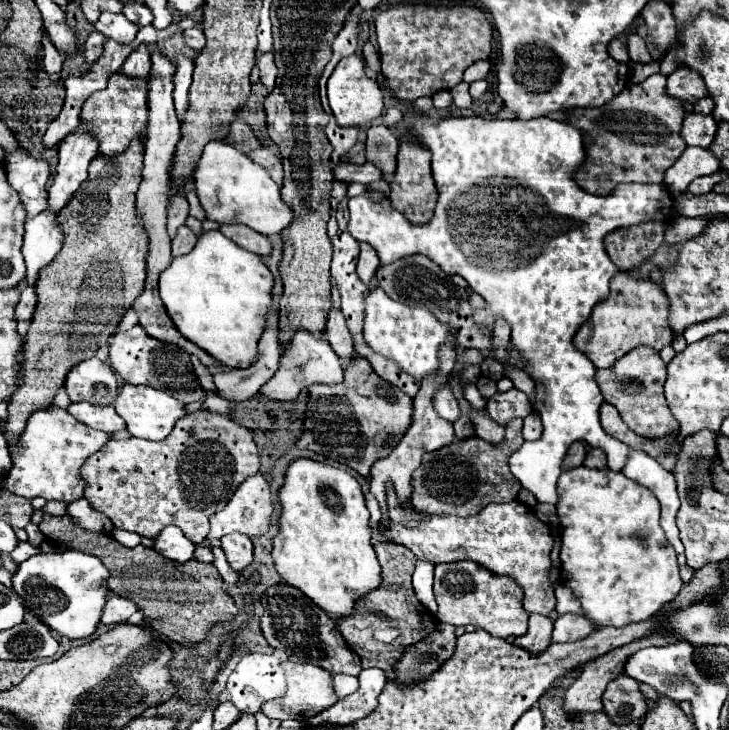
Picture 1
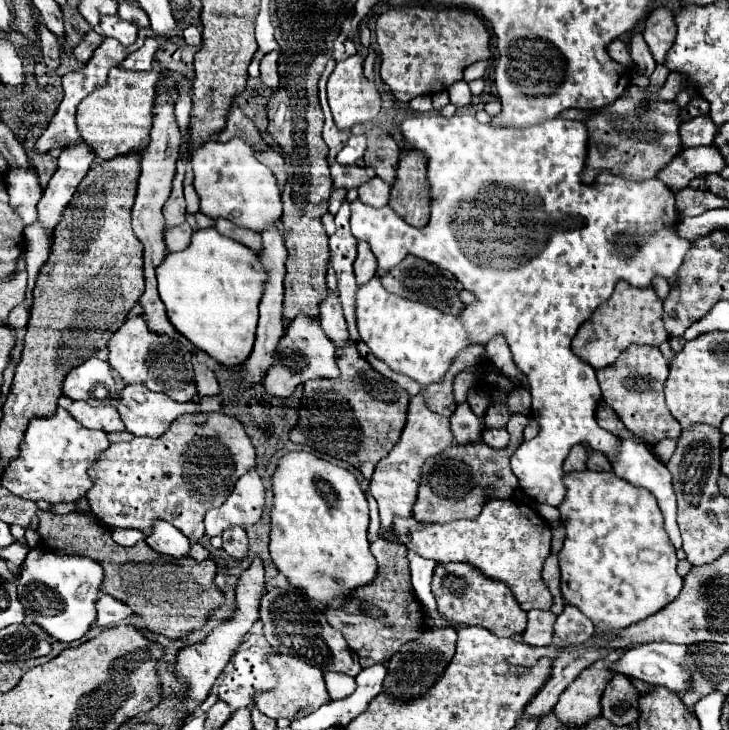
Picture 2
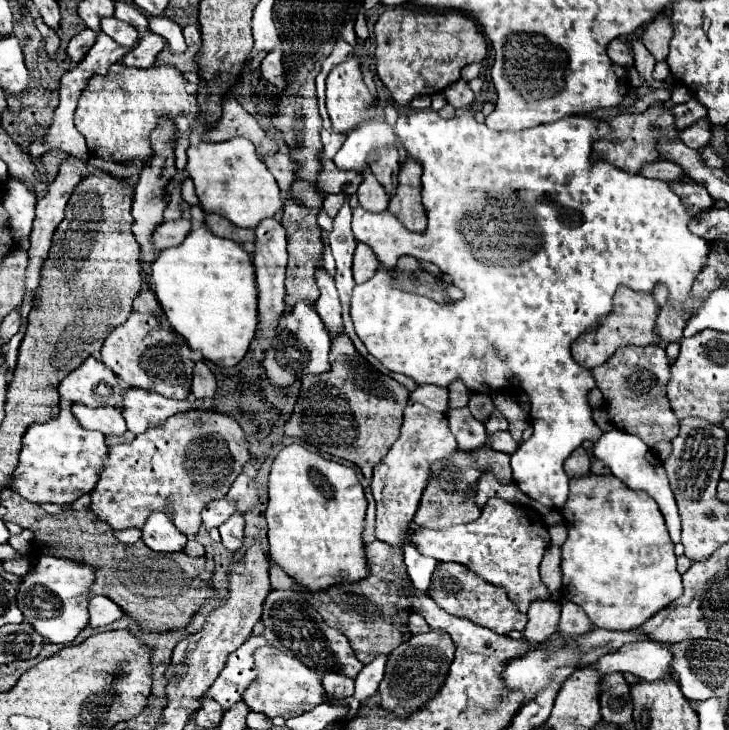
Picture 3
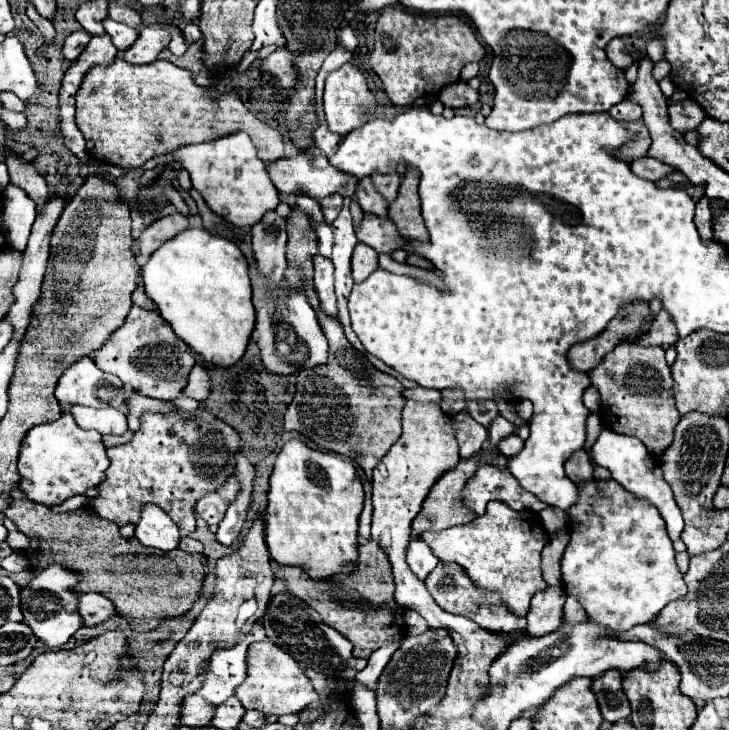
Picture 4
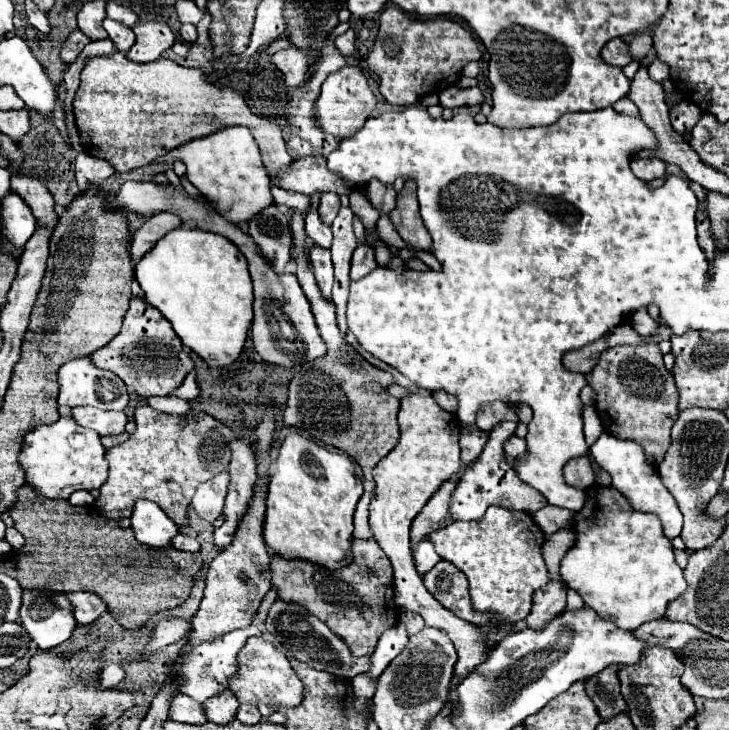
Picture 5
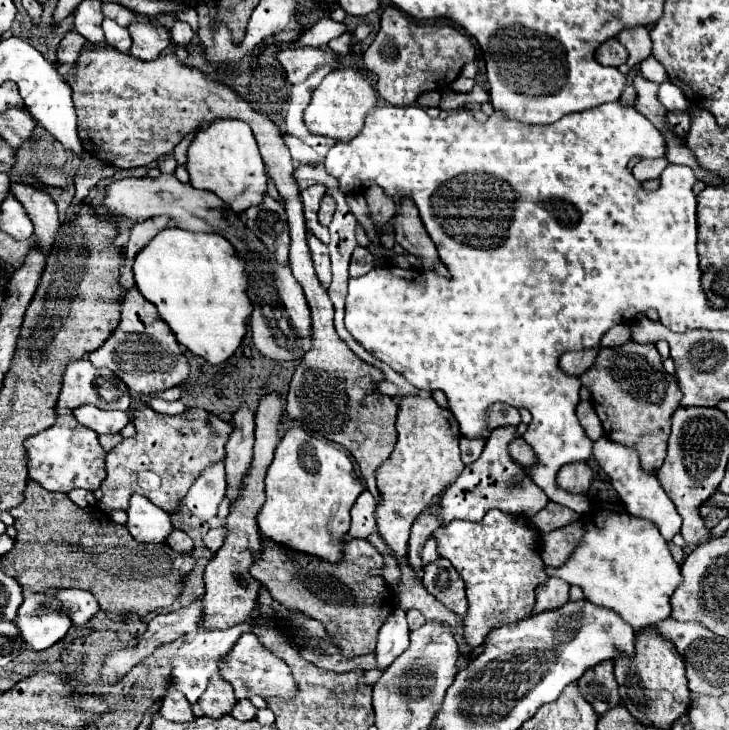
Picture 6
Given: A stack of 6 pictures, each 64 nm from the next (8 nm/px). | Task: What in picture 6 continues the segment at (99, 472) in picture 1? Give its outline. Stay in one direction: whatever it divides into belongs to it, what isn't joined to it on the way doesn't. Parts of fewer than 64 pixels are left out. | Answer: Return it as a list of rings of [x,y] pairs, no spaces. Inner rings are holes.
[[[138,406],[134,412],[136,436],[122,440],[106,454],[108,476],[102,482],[100,506],[104,512],[126,510],[132,494],[142,494],[166,512],[178,512],[182,498],[190,486],[202,474],[206,466],[224,460],[224,446],[232,432],[232,426],[218,416],[194,408],[188,414],[166,416],[154,412],[150,406]]]

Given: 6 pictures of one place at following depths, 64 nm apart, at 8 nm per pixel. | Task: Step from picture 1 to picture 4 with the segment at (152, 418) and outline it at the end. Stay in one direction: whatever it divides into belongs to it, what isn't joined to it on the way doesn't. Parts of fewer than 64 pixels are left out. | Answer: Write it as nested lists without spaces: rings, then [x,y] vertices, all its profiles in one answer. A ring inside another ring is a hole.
[[[132,392],[126,398],[126,404],[128,404],[128,412],[126,412],[128,428],[132,432],[136,432],[140,428],[140,422],[142,422],[142,414],[144,412],[160,412],[160,414],[176,412],[176,406],[172,402],[150,398],[150,396],[144,396],[144,394],[138,394],[138,392]]]

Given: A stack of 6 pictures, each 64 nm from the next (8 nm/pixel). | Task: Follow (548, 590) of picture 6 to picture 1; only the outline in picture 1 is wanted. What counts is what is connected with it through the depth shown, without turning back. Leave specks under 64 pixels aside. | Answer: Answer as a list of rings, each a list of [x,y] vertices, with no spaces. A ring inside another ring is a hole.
[[[530,614],[528,620],[528,632],[524,636],[518,636],[514,644],[518,648],[524,648],[532,654],[542,654],[550,646],[550,636],[552,636],[552,620],[542,616],[542,614]]]

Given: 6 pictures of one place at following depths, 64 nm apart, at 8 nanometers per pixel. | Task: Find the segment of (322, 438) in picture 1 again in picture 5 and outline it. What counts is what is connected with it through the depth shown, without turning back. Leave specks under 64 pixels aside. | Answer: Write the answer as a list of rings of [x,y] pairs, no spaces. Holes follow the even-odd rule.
[[[294,210],[292,222],[292,236],[294,236],[294,248],[292,258],[298,264],[296,278],[312,304],[312,312],[320,330],[322,340],[328,346],[326,358],[318,358],[308,362],[290,382],[290,396],[284,408],[284,424],[296,426],[306,430],[312,438],[320,440],[326,446],[334,446],[338,450],[344,450],[348,456],[352,456],[364,472],[366,480],[372,480],[372,468],[396,446],[400,438],[398,430],[398,410],[400,410],[400,398],[392,398],[386,390],[372,390],[370,384],[378,384],[382,388],[388,388],[394,384],[394,378],[368,364],[350,344],[346,344],[344,336],[338,330],[336,322],[336,310],[332,302],[326,302],[322,294],[318,292],[316,278],[312,274],[312,266],[308,260],[308,246],[306,246],[306,232],[304,232],[304,214]]]

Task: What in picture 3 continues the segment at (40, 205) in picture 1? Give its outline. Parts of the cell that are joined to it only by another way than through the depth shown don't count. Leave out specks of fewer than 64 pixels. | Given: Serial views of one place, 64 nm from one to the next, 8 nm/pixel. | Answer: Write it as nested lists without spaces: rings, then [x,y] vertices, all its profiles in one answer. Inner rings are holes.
[[[14,178],[6,180],[6,194],[4,194],[4,208],[10,214],[10,224],[14,232],[14,242],[20,250],[28,250],[30,230],[34,222],[34,206],[36,194],[26,186],[26,182],[16,182]]]

